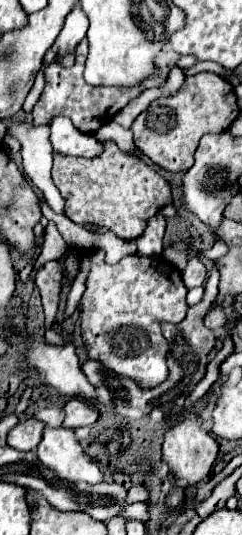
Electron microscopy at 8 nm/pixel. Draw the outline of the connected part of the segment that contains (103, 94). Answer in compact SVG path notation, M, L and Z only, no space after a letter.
M82 39L76 47L76 63L72 67L62 67L58 61L54 63L48 63L44 67L44 91L32 111L32 123L34 125L50 125L50 121L56 117L56 115L64 115L64 117L70 117L74 127L78 131L84 131L84 133L94 133L98 131L106 121L110 121L124 105L128 105L130 99L138 97L144 89L150 89L150 87L158 87L164 83L164 73L168 75L170 71L170 65L176 65L176 59L180 57L178 53L174 51L162 51L156 55L154 59L154 65L158 67L158 73L144 79L142 83L138 83L136 87L94 87L94 85L88 85L82 77L84 73L84 61L86 61L86 55L88 55L88 41Z

